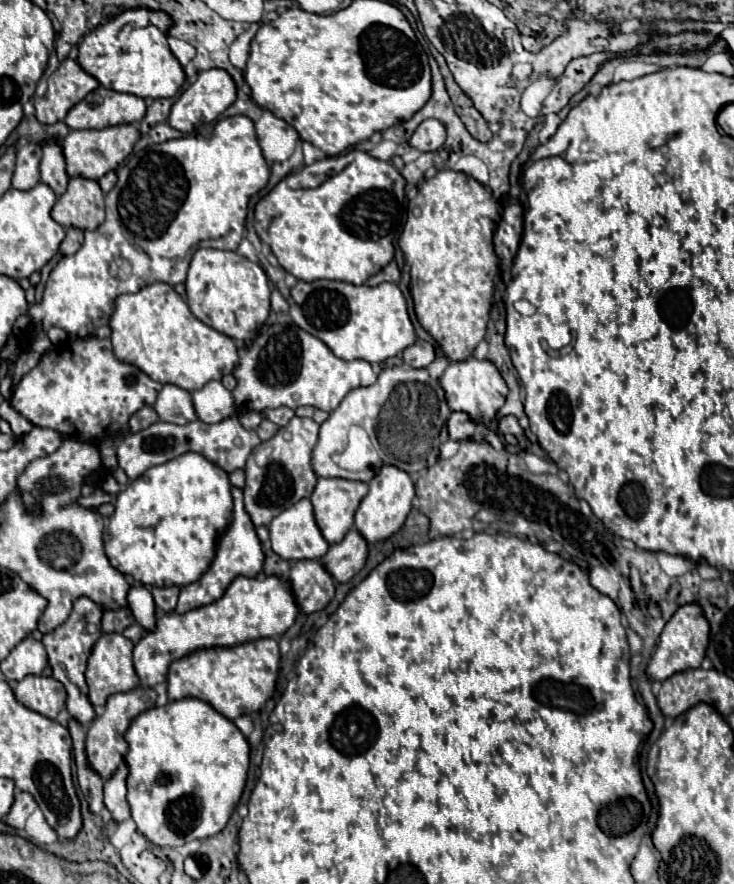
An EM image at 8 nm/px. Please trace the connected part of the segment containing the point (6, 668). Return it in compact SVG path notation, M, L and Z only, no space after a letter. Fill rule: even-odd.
M25 637L15 649L1 661L1 671L7 681L21 681L27 675L41 675L47 665L47 653L41 641Z

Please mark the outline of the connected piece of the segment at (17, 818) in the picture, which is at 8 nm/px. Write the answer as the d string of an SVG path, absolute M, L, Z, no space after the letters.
M17 789L15 791L15 803L13 803L11 811L5 817L5 823L11 825L11 827L15 827L15 829L23 829L27 817L35 811L35 807L37 807L35 799L29 793Z

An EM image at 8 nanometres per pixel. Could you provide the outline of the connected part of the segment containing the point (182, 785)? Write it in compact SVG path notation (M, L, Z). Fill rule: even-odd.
M199 699L169 701L163 707L147 709L135 717L125 733L125 741L129 745L125 755L129 769L127 801L137 831L143 837L157 847L179 847L193 839L217 835L227 825L237 801L241 799L249 769L249 743L233 721Z

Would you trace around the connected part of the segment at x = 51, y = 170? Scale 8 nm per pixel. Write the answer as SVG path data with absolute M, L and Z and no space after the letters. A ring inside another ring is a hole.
M49 141L43 147L43 159L41 159L41 181L53 189L57 197L61 197L67 189L67 173L63 163L61 145L57 141Z

